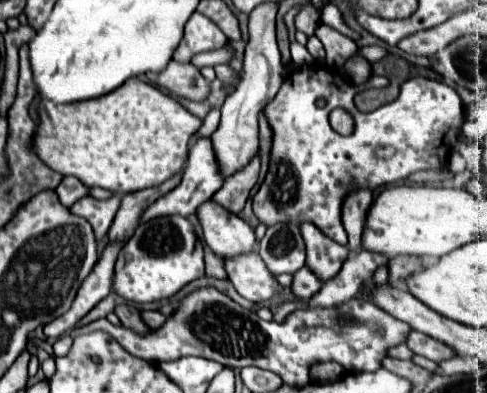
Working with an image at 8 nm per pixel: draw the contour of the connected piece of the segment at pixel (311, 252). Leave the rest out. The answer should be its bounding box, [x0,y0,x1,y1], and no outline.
[302,222,348,280]

